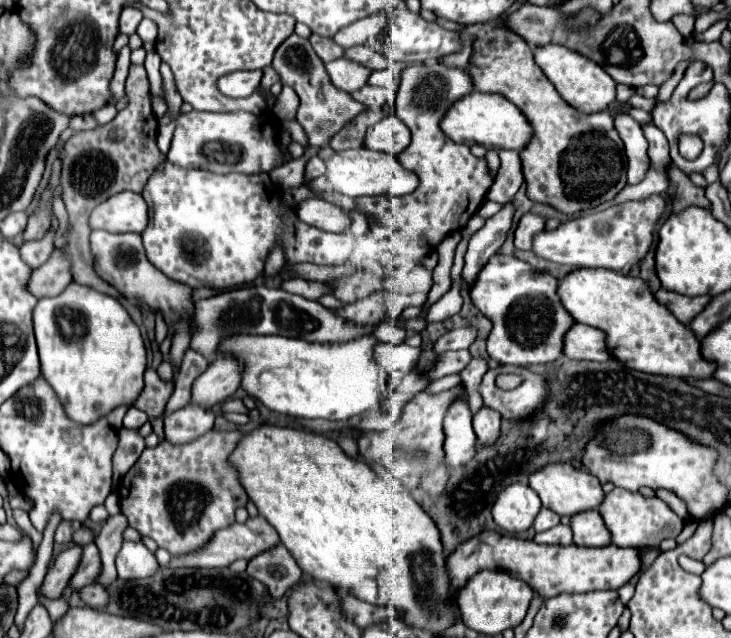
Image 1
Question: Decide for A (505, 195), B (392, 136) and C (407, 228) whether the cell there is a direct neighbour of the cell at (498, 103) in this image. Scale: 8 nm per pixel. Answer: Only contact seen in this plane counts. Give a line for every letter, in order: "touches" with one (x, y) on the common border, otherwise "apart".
A: touches (509, 149)
B: apart
C: touches (442, 119)

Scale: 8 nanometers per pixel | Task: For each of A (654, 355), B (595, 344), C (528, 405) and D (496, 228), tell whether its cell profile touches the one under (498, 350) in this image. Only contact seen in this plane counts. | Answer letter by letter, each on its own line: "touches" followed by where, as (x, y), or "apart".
A: touches (562, 303)
B: touches (563, 338)
C: touches (512, 364)
D: touches (482, 267)

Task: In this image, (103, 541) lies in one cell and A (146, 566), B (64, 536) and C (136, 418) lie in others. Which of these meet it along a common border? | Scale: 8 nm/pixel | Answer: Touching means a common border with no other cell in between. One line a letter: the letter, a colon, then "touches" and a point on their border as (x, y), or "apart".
A: touches (115, 558)
B: apart
C: apart

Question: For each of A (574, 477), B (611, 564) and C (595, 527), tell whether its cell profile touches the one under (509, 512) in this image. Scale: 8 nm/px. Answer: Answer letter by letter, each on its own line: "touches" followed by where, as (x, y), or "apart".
A: touches (536, 494)
B: touches (507, 533)
C: apart

